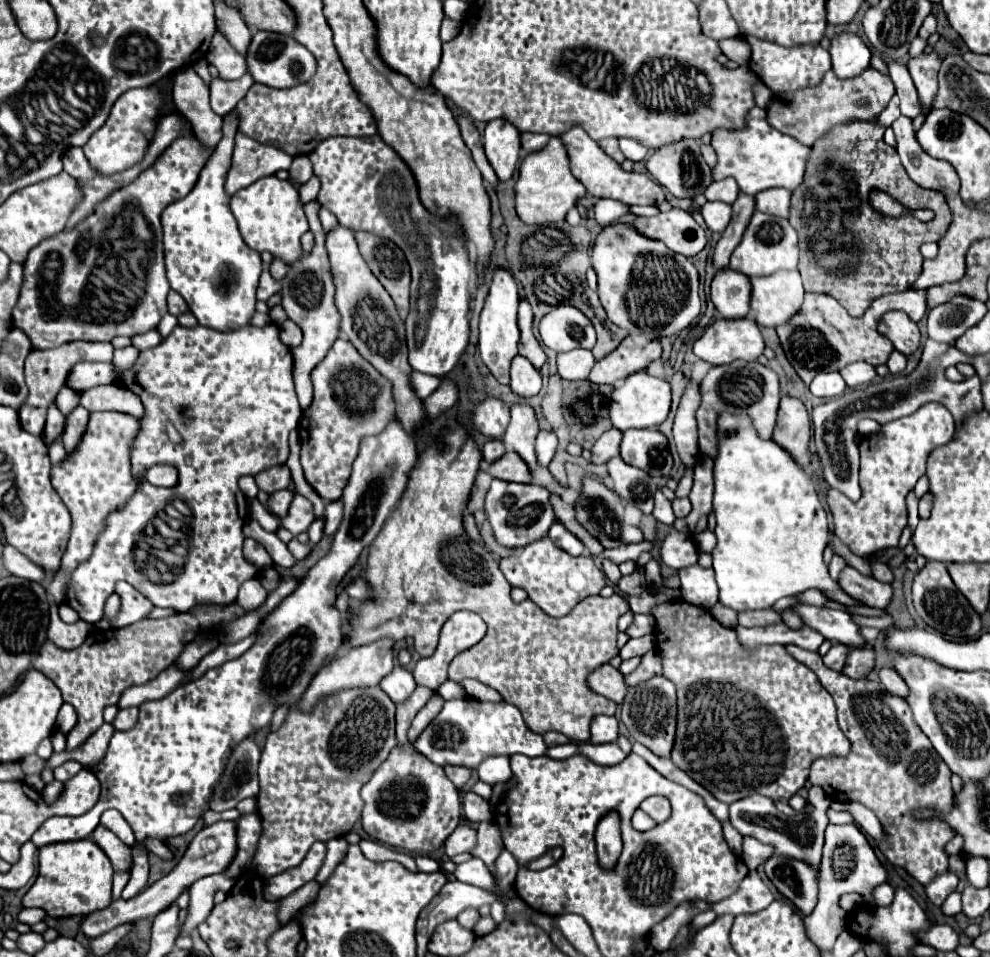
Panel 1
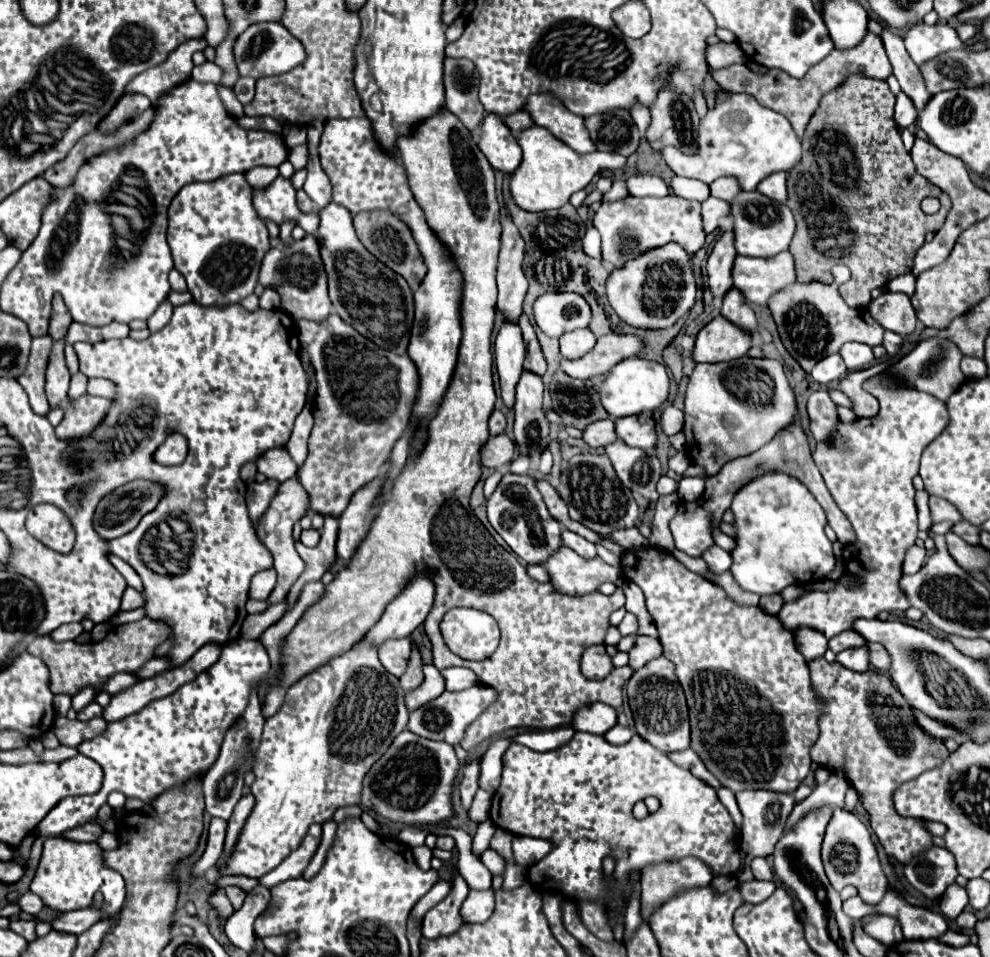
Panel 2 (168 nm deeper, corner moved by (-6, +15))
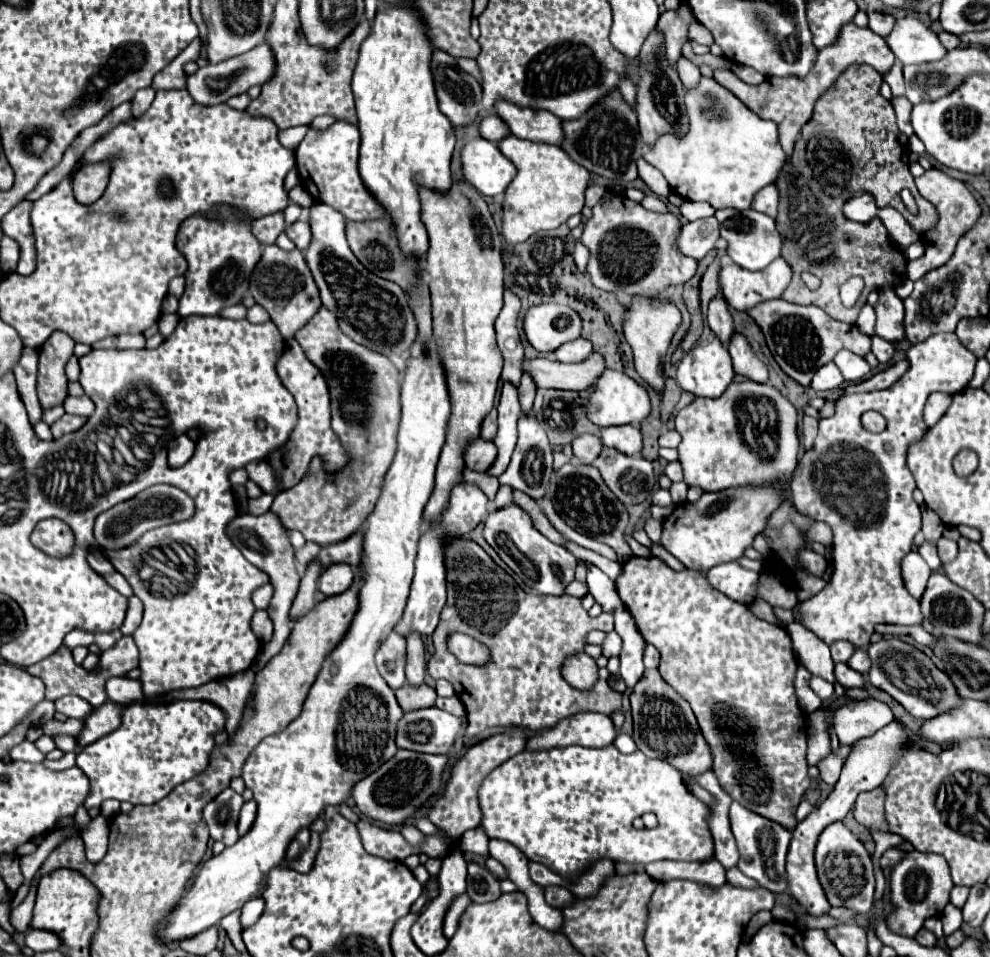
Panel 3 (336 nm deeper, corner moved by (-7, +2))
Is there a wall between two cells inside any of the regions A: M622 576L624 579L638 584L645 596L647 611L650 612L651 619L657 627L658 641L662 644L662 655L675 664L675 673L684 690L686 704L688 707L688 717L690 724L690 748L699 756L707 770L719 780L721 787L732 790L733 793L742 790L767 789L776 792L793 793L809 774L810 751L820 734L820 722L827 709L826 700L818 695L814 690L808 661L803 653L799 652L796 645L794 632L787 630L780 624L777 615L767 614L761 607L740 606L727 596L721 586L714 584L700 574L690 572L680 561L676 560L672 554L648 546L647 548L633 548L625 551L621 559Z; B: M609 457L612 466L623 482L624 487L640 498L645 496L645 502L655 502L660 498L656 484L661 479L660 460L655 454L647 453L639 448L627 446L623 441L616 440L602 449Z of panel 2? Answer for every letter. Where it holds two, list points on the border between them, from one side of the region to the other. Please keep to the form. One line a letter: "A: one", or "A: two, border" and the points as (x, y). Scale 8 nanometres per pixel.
A: one
B: one

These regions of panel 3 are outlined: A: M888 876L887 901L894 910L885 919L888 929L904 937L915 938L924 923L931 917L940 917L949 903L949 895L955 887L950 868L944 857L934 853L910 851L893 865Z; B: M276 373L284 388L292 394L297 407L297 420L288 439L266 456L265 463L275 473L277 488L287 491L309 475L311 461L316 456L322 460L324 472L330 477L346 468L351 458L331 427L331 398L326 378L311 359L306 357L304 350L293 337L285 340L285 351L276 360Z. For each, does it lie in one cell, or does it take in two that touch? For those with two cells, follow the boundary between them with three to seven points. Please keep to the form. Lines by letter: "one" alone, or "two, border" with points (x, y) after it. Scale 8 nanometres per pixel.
A: one
B: one

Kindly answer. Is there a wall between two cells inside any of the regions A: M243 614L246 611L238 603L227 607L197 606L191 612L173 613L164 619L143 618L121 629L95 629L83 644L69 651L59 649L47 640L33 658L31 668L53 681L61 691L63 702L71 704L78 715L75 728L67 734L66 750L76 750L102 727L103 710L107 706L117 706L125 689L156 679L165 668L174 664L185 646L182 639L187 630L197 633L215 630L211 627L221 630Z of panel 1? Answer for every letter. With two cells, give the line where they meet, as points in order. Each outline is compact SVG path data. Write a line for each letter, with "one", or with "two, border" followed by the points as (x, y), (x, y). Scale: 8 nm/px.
A: one

